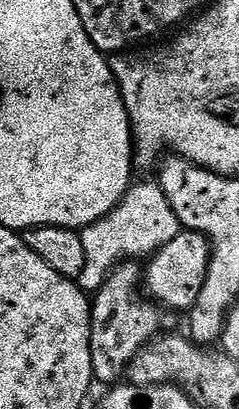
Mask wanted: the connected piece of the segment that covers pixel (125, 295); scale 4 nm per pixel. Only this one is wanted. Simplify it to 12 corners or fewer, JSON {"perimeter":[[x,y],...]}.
{"perimeter":[[120,263],[91,299],[91,365],[116,384],[166,330],[142,268]]}

